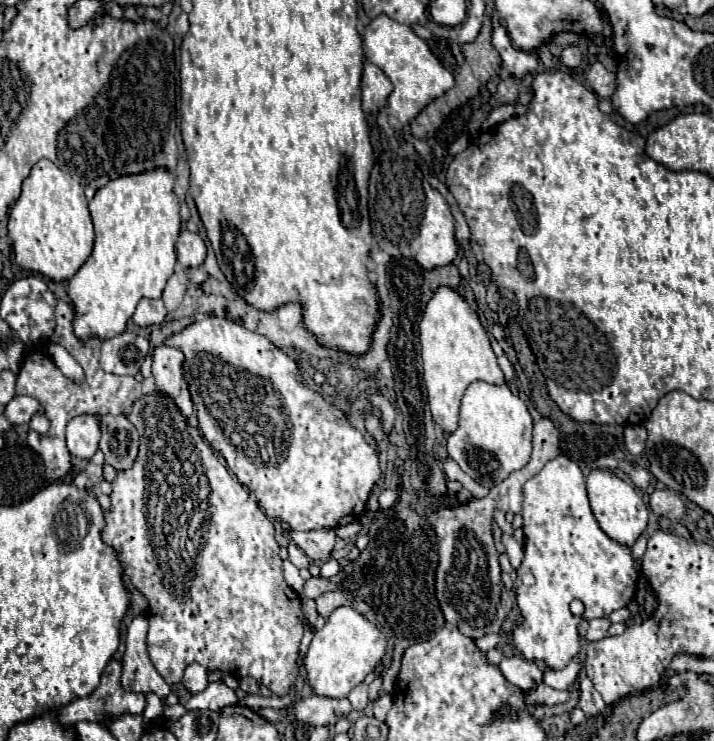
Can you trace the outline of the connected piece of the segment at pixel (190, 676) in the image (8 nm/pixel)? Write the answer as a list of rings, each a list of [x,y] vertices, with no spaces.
[[[193,663],[185,669],[185,677],[183,677],[183,683],[187,687],[189,693],[201,693],[205,687],[207,687],[207,671],[205,667]]]

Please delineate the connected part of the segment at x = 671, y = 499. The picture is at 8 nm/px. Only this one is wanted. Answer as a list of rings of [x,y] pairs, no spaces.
[[[655,489],[651,493],[649,505],[655,515],[669,517],[673,521],[683,521],[687,517],[685,503],[681,501],[681,497],[675,491],[669,491],[669,489]]]

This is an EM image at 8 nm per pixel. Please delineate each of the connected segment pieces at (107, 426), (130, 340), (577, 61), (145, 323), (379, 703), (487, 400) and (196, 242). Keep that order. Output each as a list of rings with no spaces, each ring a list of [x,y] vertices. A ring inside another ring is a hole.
[[[101,415],[101,441],[99,449],[105,455],[105,463],[119,469],[129,469],[137,457],[139,435],[125,415]]]
[[[125,331],[101,345],[101,367],[113,375],[137,375],[149,353],[149,341],[143,335]]]
[[[567,47],[567,49],[563,49],[563,53],[561,53],[559,59],[561,59],[561,63],[565,67],[575,69],[575,67],[581,65],[581,51],[577,47]]]
[[[141,299],[131,321],[139,327],[151,327],[151,325],[163,323],[165,315],[167,311],[161,299]]]
[[[389,693],[379,695],[379,699],[373,703],[373,713],[375,713],[375,719],[383,721],[383,719],[385,719],[385,715],[387,715],[387,711],[391,709],[391,705],[393,705],[393,697],[391,697]]]
[[[475,381],[467,387],[461,401],[459,427],[447,439],[447,455],[479,485],[491,489],[509,473],[527,465],[531,455],[533,419],[527,405],[515,397],[507,385]]]
[[[183,229],[177,239],[177,261],[185,267],[199,267],[205,261],[205,253],[207,249],[203,237]]]

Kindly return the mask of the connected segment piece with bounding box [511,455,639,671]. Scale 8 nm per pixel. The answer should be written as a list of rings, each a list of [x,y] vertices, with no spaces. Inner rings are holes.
[[[559,455],[559,457],[551,459],[551,461],[541,469],[541,473],[537,473],[533,479],[529,479],[529,481],[525,483],[523,493],[525,493],[525,499],[523,499],[523,531],[525,531],[525,545],[523,545],[523,549],[525,549],[525,557],[523,557],[521,567],[517,569],[517,583],[515,583],[515,587],[517,587],[517,605],[519,605],[519,609],[521,609],[523,623],[517,625],[517,627],[513,629],[511,639],[513,639],[513,647],[515,647],[527,661],[543,661],[543,663],[547,663],[547,667],[559,671],[559,669],[565,669],[567,663],[569,663],[569,661],[579,653],[579,649],[581,649],[581,637],[579,637],[579,623],[581,623],[581,619],[587,619],[587,621],[589,621],[589,619],[593,619],[593,617],[607,617],[611,611],[625,607],[625,605],[633,599],[635,583],[637,583],[639,571],[635,569],[635,563],[633,563],[633,557],[631,557],[631,549],[629,549],[629,547],[623,547],[623,545],[619,545],[619,543],[615,543],[613,539],[609,539],[609,537],[599,529],[599,525],[597,525],[597,521],[595,521],[593,513],[591,513],[589,501],[587,501],[585,477],[583,477],[579,465],[573,463],[569,457]],[[523,573],[531,573],[531,575],[533,575],[533,583],[531,583],[531,585],[525,585],[525,583],[521,581]],[[573,599],[579,599],[579,601],[583,601],[583,605],[585,605],[585,613],[583,613],[581,619],[575,617],[575,615],[569,611],[569,601],[573,601]]]

